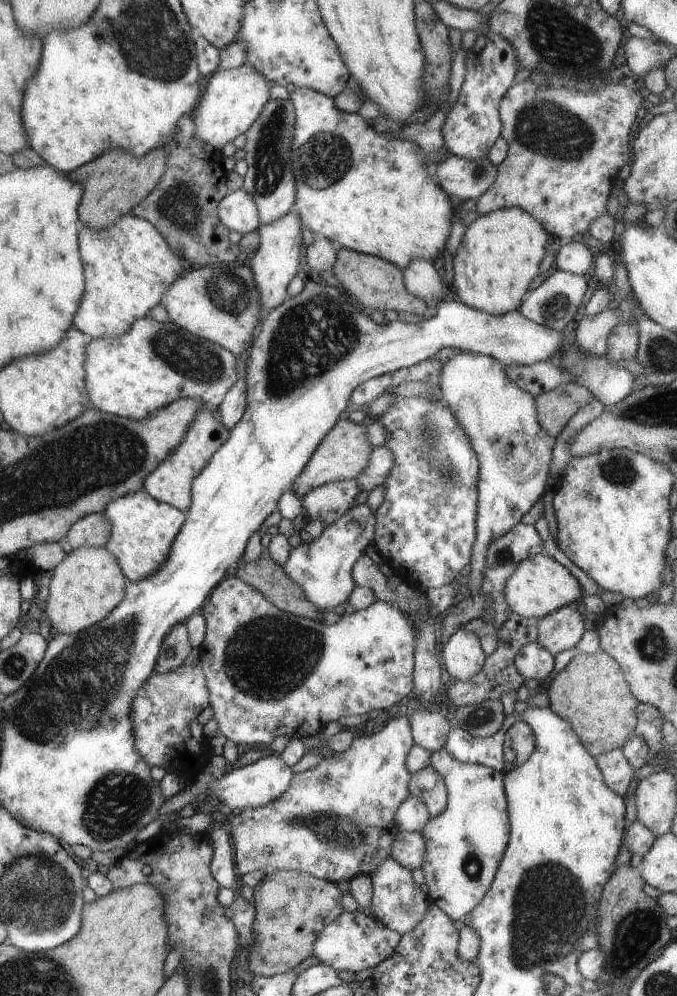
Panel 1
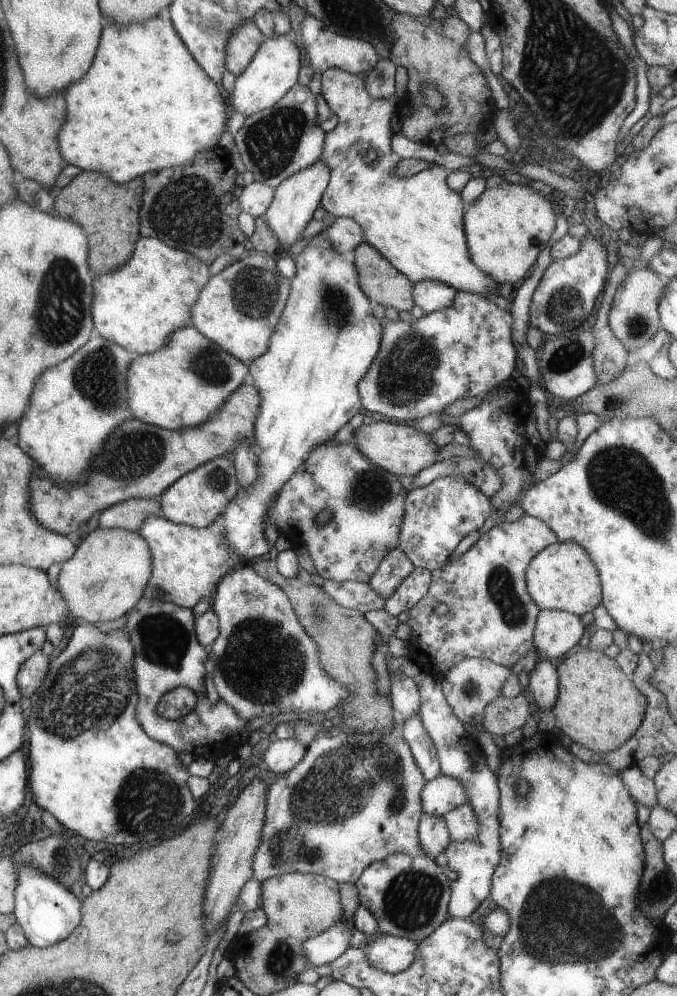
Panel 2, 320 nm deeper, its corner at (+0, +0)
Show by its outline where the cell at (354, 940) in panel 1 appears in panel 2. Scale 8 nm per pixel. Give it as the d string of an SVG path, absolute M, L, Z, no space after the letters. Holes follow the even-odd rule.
M381 934L379 940L367 942L363 950L372 967L393 974L404 971L412 965L416 948L416 941Z

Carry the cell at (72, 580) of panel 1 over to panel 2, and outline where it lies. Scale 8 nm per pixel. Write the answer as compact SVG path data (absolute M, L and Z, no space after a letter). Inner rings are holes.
M98 527L82 538L75 552L65 562L62 562L55 586L65 599L71 616L89 624L115 620L123 616L142 596L145 583L149 580L152 571L151 557L148 544L137 531L117 527L106 529Z

